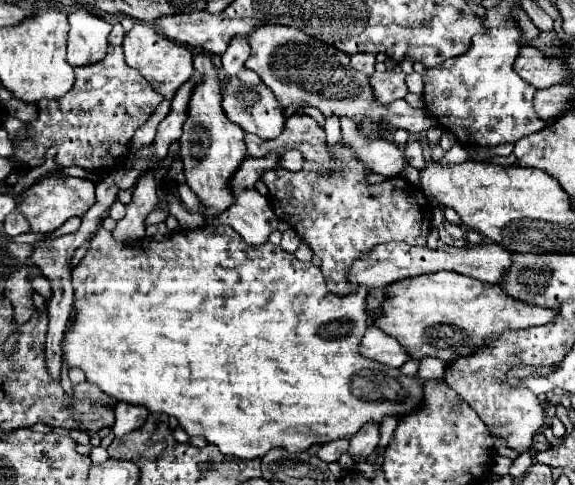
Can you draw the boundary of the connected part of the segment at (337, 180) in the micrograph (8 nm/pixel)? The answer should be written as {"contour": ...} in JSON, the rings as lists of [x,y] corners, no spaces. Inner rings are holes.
{"contour":[[[291,115],[279,137],[265,141],[247,133],[245,143],[253,157],[265,157],[271,151],[281,155],[289,149],[303,153],[305,165],[301,171],[292,172],[279,165],[267,171],[261,181],[269,187],[269,201],[273,203],[275,215],[287,221],[313,253],[321,257],[321,271],[331,293],[343,297],[357,291],[359,285],[349,283],[351,265],[381,243],[403,241],[407,245],[425,247],[433,209],[425,193],[413,183],[411,187],[409,183],[369,185],[369,171],[345,151],[343,141],[337,143],[335,149],[327,149],[325,131],[313,117]]]}

